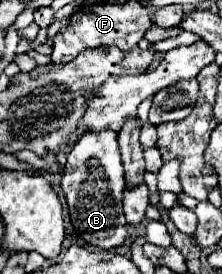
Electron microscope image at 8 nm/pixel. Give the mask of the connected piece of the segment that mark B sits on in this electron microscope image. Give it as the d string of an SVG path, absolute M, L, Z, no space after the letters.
M101 131L101 135L83 135L71 149L67 169L61 177L61 189L67 199L69 215L77 235L89 245L101 249L115 249L129 237L125 213L123 213L123 163L117 147L117 135L113 131Z

